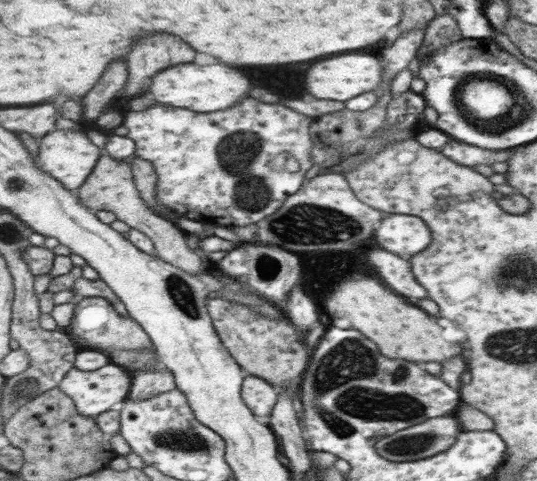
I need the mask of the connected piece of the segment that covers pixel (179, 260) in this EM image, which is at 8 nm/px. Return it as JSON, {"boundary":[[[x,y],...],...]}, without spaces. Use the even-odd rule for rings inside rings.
{"boundary":[[[105,154],[99,161],[92,176],[77,191],[77,194],[86,207],[95,212],[102,210],[114,211],[120,220],[127,222],[132,228],[146,233],[155,246],[156,256],[174,266],[181,267],[182,270],[190,274],[197,275],[204,272],[204,264],[198,252],[186,245],[186,233],[179,229],[173,220],[169,220],[148,208],[144,204],[144,200],[140,198],[141,193],[136,190],[136,187],[137,183],[134,178],[131,160],[118,160]]]}

